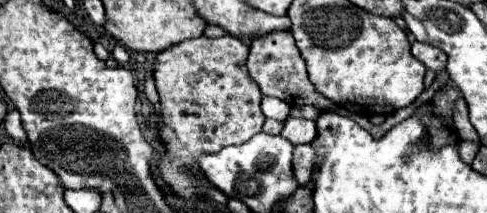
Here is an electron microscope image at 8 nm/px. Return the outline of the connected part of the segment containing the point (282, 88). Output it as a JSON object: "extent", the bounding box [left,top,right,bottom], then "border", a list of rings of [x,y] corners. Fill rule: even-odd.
{"extent":[247,31,333,111],"border":[[[275,31],[271,35],[259,37],[251,43],[251,53],[247,59],[247,69],[251,79],[255,79],[255,83],[259,85],[263,95],[269,97],[277,97],[285,103],[289,103],[291,107],[301,107],[301,105],[313,105],[319,111],[327,111],[333,103],[325,97],[319,97],[319,93],[315,91],[315,87],[311,85],[309,77],[307,77],[307,69],[305,69],[305,61],[299,55],[299,49],[295,47],[293,35],[289,31]],[[299,101],[301,103],[293,103]]]}

